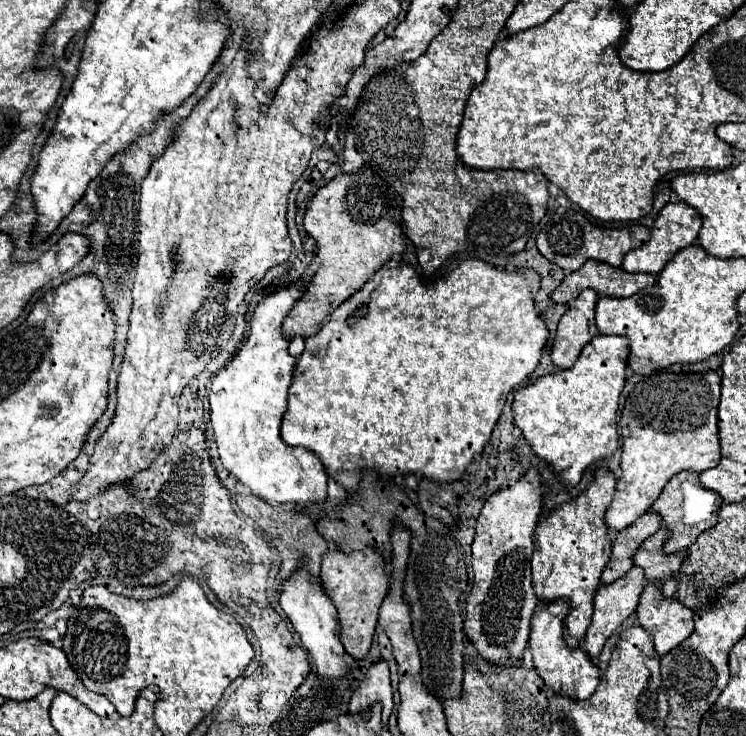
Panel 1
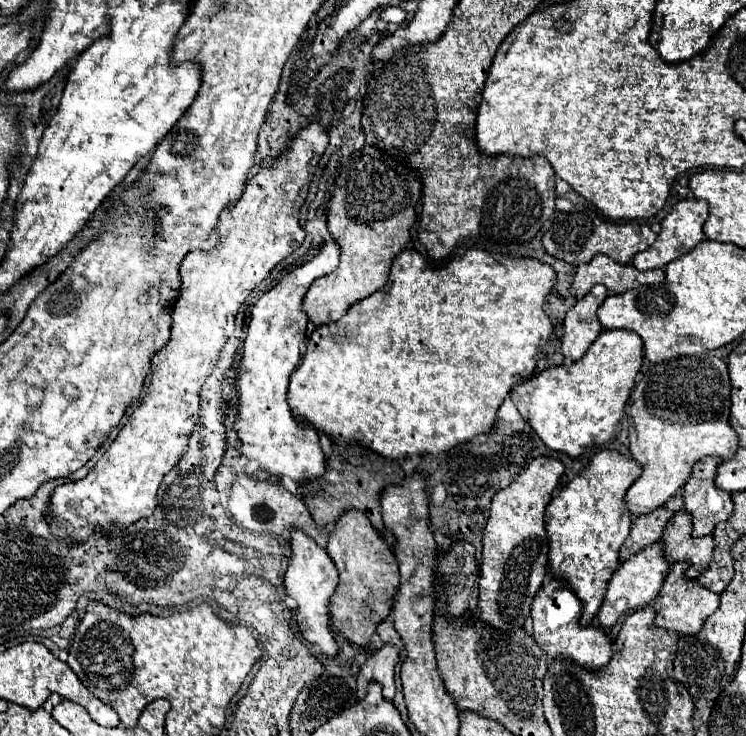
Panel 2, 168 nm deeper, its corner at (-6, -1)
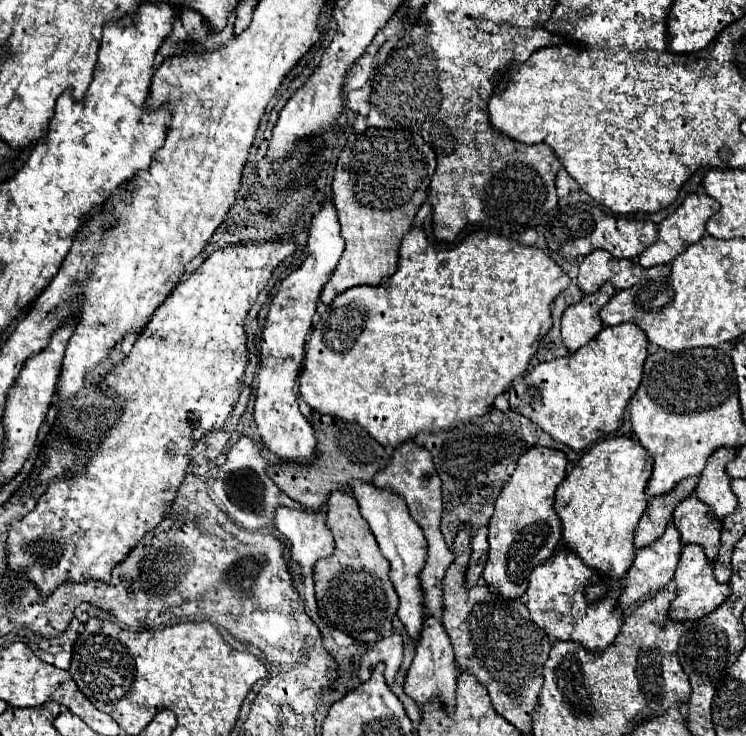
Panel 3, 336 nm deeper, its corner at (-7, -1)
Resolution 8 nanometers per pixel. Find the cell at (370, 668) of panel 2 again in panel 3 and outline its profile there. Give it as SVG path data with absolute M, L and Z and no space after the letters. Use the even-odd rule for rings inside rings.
M392 633L392 635L384 637L384 639L380 639L370 651L364 653L364 657L362 657L362 661L360 661L360 669L358 669L360 681L362 681L362 683L368 681L372 669L376 667L376 663L384 661L384 665L386 665L384 677L386 677L386 683L392 685L394 675L396 675L396 671L398 671L398 667L400 667L400 663L402 663L402 657L404 657L402 651L404 651L404 647L402 647L402 637L400 637L400 633Z

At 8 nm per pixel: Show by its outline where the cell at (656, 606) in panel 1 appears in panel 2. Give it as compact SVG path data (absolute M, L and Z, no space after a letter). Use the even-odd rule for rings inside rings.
M675 563L671 565L663 587L659 591L659 599L657 599L657 617L655 617L655 625L669 629L673 633L677 633L679 637L685 635L695 635L697 629L703 627L705 619L719 607L719 595L713 591L707 591L705 587L701 587L697 581L689 581L685 579L683 571L687 569L687 563Z

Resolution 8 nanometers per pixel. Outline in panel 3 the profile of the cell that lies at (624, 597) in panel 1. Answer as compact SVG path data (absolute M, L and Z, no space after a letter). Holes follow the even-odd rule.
M672 523L666 527L666 531L660 539L638 549L636 559L634 559L632 567L628 569L628 575L624 579L624 587L622 587L622 593L620 593L620 607L630 607L638 599L664 589L670 583L670 579L674 577L674 571L676 571L676 565L678 565L678 559L680 559L680 551L682 551L680 533Z

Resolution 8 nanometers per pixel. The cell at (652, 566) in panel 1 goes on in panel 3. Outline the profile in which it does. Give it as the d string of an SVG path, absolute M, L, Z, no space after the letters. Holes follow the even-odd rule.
M694 493L678 503L674 511L674 525L680 531L682 545L698 543L710 559L718 555L722 521L716 519L712 507L702 503Z

